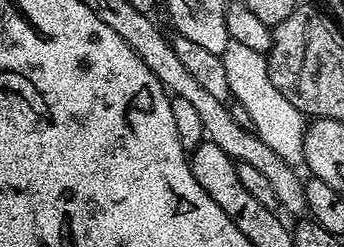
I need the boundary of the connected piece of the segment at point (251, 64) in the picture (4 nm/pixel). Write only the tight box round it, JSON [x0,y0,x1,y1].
[222,39,306,166]

